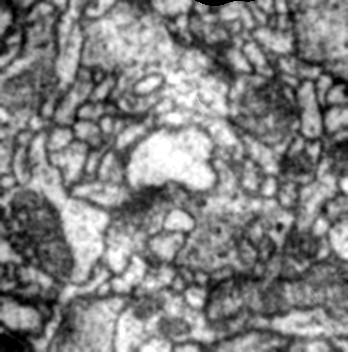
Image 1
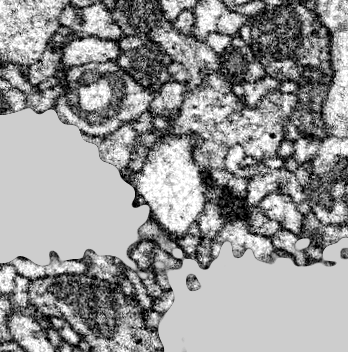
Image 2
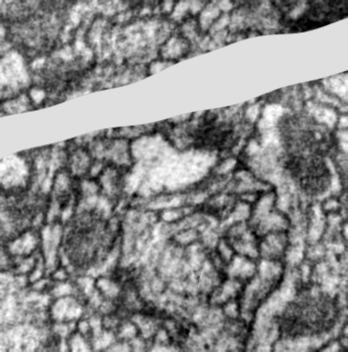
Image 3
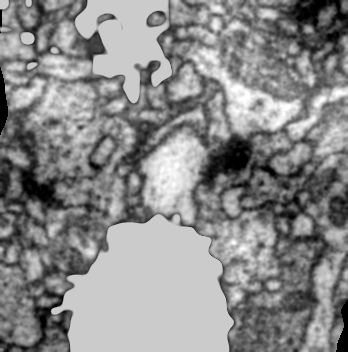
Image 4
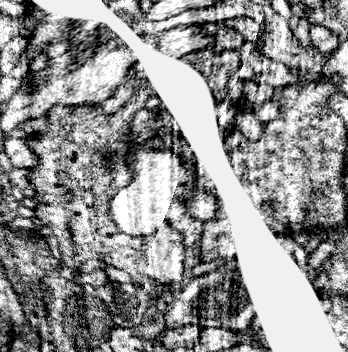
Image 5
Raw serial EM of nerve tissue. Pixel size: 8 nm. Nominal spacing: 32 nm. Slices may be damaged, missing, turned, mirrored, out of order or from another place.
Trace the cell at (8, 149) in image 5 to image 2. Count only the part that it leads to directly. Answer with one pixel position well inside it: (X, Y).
(282, 209)

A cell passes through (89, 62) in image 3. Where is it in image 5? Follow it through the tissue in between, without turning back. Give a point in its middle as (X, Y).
(98, 277)

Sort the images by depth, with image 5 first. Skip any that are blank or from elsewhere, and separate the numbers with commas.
5, 3, 1, 4, 2

